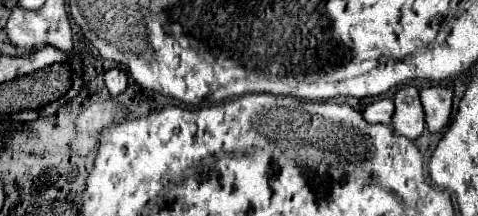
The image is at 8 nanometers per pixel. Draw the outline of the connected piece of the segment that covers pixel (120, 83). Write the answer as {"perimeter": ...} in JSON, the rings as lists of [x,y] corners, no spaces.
{"perimeter":[[[110,69],[106,75],[104,75],[104,81],[106,81],[106,87],[110,91],[110,95],[120,95],[124,89],[126,89],[126,83],[128,83],[128,77],[122,69]]]}

